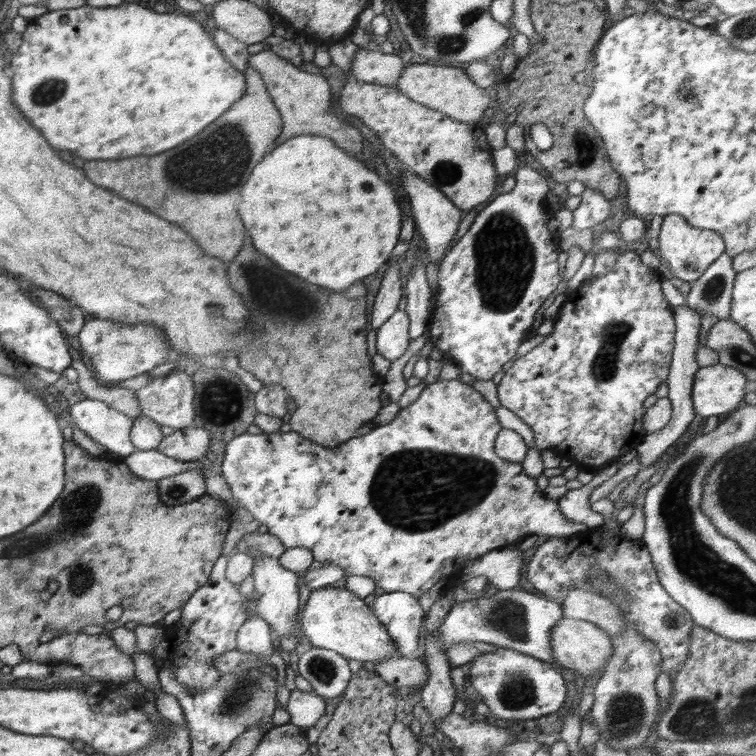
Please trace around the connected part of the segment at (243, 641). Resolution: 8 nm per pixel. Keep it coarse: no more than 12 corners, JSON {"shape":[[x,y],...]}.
{"shape":[[250,611],[235,649],[253,658],[274,654],[270,624]]}

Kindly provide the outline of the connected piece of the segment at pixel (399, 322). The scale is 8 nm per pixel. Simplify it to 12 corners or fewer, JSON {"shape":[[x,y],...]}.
{"shape":[[398,310],[378,328],[377,353],[398,360],[411,341],[408,314]]}

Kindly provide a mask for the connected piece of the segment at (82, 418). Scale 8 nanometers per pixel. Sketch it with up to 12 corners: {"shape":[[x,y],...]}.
{"shape":[[104,401],[71,404],[92,440],[122,459],[136,451],[133,418]]}

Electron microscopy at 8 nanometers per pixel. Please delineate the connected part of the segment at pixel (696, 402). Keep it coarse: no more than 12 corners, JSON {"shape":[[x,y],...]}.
{"shape":[[722,363],[696,371],[698,416],[743,404],[750,383]]}

